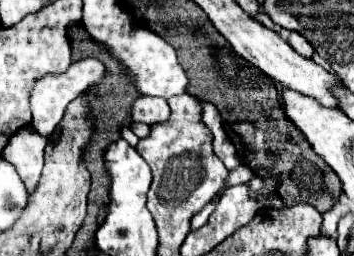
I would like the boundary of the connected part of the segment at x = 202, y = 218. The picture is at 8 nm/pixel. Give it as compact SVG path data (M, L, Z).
M213 197L197 215L193 215L193 219L191 219L191 229L199 229L207 219L209 219L209 215L215 211L215 207L217 207L217 201L219 201L219 197Z

